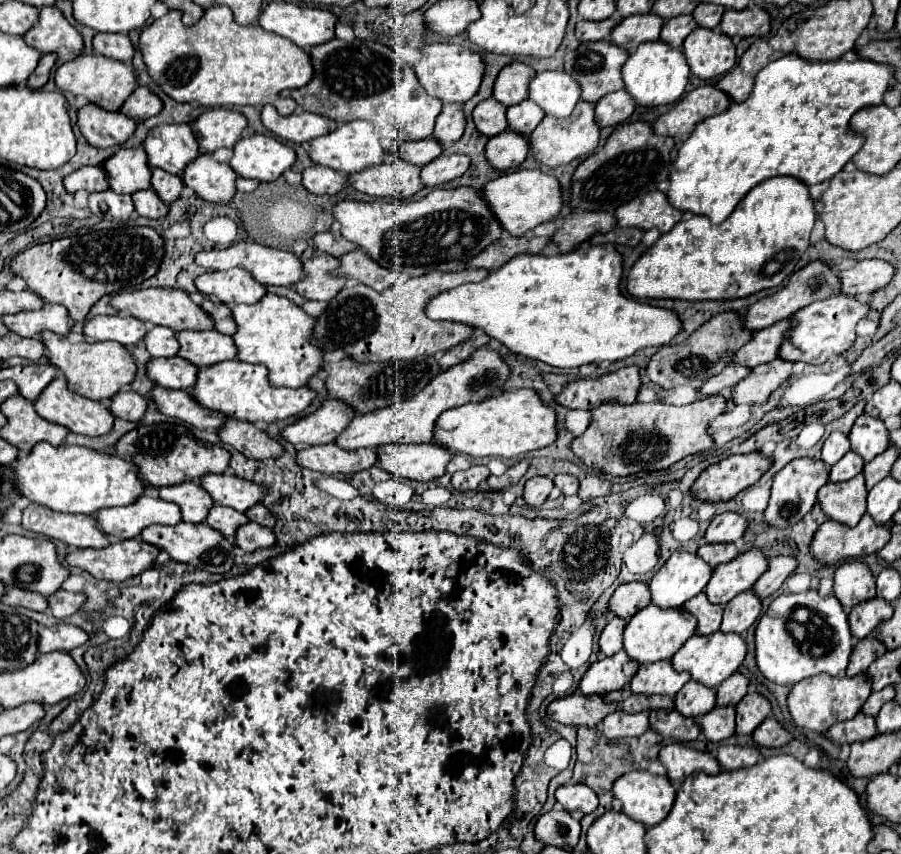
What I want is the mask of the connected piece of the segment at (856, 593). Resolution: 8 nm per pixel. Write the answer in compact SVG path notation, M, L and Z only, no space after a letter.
M850 560L834 572L834 594L840 604L850 610L852 606L876 596L876 578L866 562Z

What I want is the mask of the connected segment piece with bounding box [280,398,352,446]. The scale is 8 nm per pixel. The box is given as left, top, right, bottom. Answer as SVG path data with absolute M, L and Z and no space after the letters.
M326 398L316 412L282 428L280 438L294 446L330 444L346 428L346 424L350 424L350 420L352 420L350 408L344 402Z

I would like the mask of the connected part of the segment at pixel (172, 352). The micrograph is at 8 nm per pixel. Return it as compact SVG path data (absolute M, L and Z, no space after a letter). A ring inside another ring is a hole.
M152 326L146 336L144 336L144 344L146 350L150 352L150 356L176 356L178 352L178 342L176 342L176 334L170 328L162 328L162 326Z

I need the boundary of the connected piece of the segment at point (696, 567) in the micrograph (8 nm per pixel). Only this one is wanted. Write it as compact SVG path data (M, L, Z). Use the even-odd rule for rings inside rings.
M674 552L650 582L652 602L656 602L660 608L680 608L686 600L694 598L706 588L710 576L712 576L712 568L710 564L700 560L700 556L690 552Z

